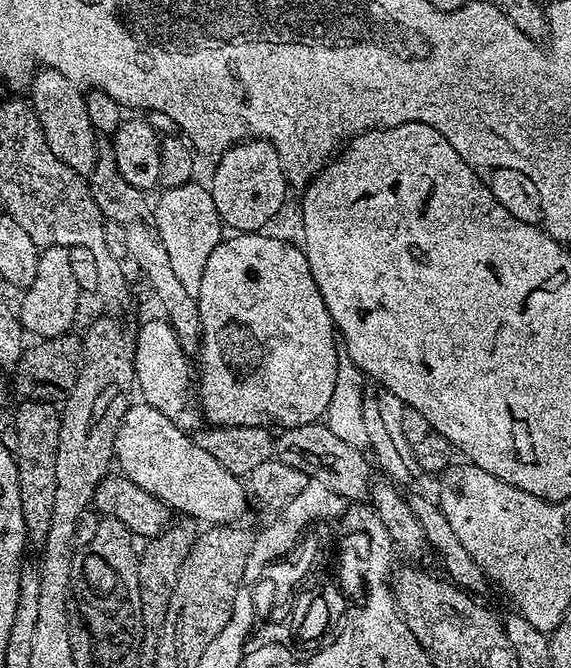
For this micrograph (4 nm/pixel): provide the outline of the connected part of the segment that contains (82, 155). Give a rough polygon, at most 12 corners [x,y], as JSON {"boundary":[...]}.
{"boundary":[[53,68],[29,85],[50,150],[88,176],[97,133],[85,93]]}

